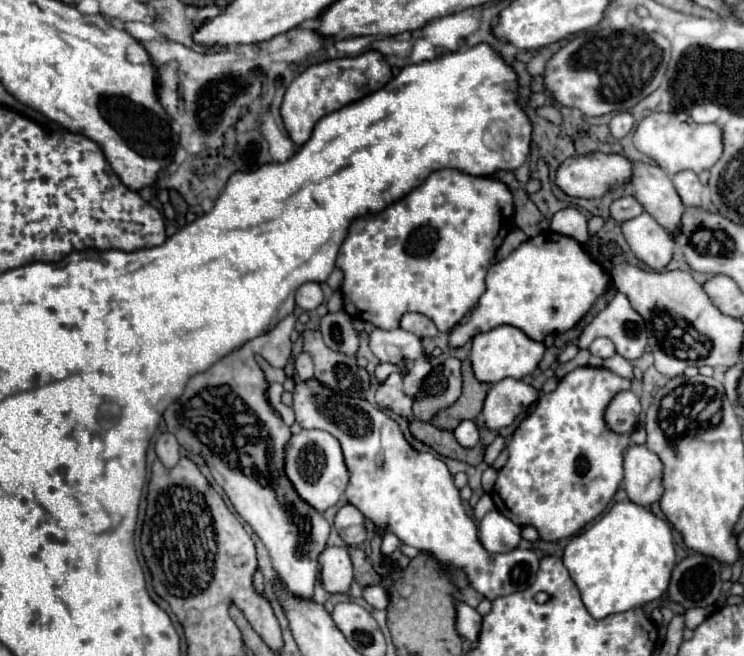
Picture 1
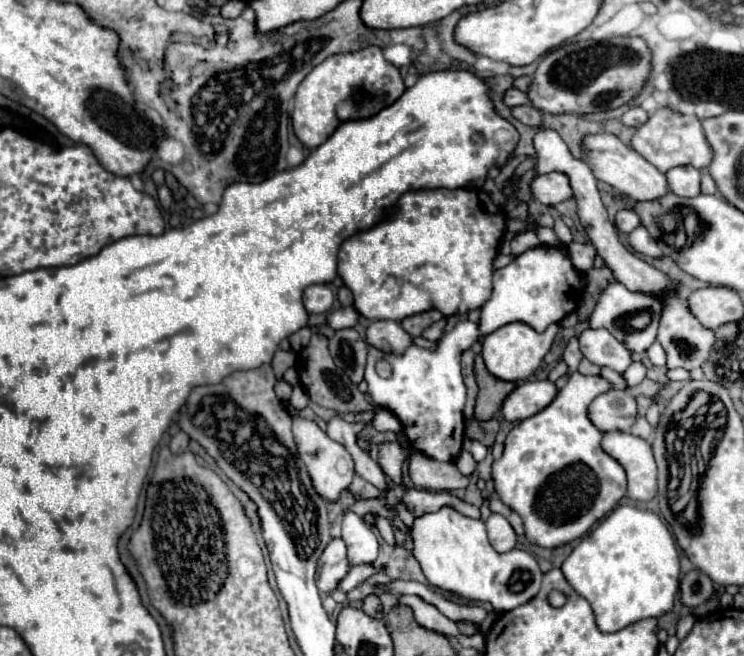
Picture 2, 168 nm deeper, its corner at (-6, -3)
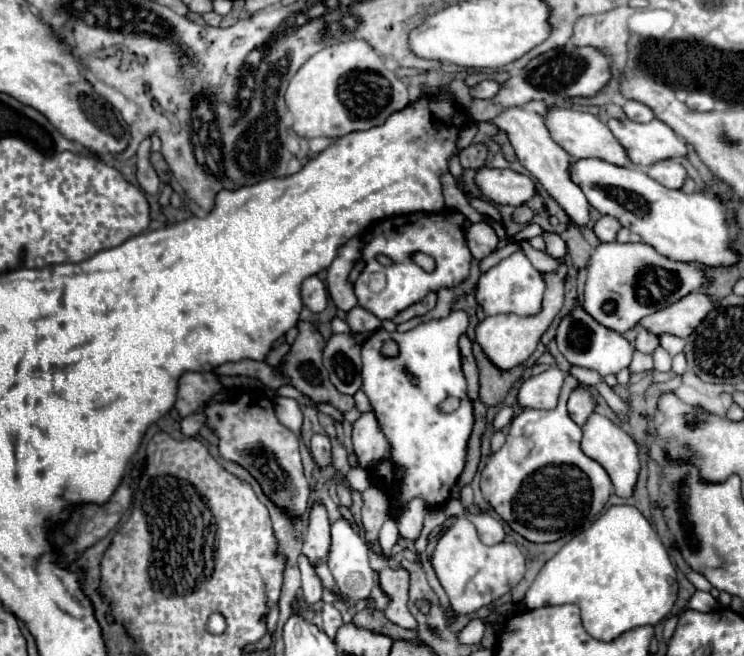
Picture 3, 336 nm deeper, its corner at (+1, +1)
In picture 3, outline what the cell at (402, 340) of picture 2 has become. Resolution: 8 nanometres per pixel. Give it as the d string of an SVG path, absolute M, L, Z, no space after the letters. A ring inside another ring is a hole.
M355 306L353 310L349 310L347 324L349 324L351 332L355 332L355 334L375 332L375 330L381 328L381 320L375 314L371 314L369 310L361 308L361 306Z

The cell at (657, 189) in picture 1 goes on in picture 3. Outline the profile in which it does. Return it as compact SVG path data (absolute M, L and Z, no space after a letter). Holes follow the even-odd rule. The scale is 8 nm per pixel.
M557 108L557 110L547 110L543 114L543 118L545 118L545 124L547 124L553 140L565 152L569 152L573 158L577 158L577 160L597 158L597 160L603 160L603 162L609 162L609 164L615 164L615 166L629 166L631 164L625 148L615 140L609 126L599 122L593 114L575 112L575 110L567 110L567 108Z

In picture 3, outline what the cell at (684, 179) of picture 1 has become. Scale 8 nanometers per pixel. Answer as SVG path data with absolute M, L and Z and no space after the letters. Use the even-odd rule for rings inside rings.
M661 160L661 162L653 164L647 170L647 174L653 180L661 182L663 186L675 188L675 190L679 190L685 184L685 180L687 180L687 170L683 168L681 162L675 162L675 160Z

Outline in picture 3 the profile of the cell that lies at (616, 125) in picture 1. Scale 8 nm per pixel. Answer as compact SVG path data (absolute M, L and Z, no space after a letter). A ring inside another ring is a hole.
M627 100L627 102L623 104L623 112L625 112L627 118L633 120L633 122L649 122L649 120L655 118L655 114L651 112L651 108L647 108L645 104L641 104L641 102L637 102L637 100Z

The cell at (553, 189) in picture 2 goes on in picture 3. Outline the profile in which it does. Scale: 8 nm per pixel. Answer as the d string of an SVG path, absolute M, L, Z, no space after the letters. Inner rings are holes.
M483 168L477 172L477 184L483 190L483 196L497 204L521 206L537 194L533 178L519 174L515 170L491 170Z

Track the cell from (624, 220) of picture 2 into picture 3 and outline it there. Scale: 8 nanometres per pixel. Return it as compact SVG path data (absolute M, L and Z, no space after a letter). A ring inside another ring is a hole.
M601 216L601 220L597 220L593 232L597 234L597 238L601 242L615 242L619 228L621 228L621 222L617 218L613 218L613 216Z

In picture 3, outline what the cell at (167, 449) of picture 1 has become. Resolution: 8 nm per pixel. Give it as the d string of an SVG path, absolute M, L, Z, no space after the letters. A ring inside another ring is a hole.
M201 412L199 414L193 414L193 416L187 416L187 418L181 420L181 432L185 436L197 436L199 428L203 426L203 422L205 422L205 418L203 418Z

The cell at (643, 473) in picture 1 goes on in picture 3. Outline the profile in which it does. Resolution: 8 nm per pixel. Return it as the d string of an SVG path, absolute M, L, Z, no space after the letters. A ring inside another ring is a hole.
M593 414L589 418L589 422L583 426L583 440L581 440L581 448L583 452L597 460L611 476L611 482L615 486L615 494L621 498L631 498L637 478L639 478L639 470L641 470L641 462L639 462L639 448L635 444L635 440L615 422L611 422L607 416L601 414Z

